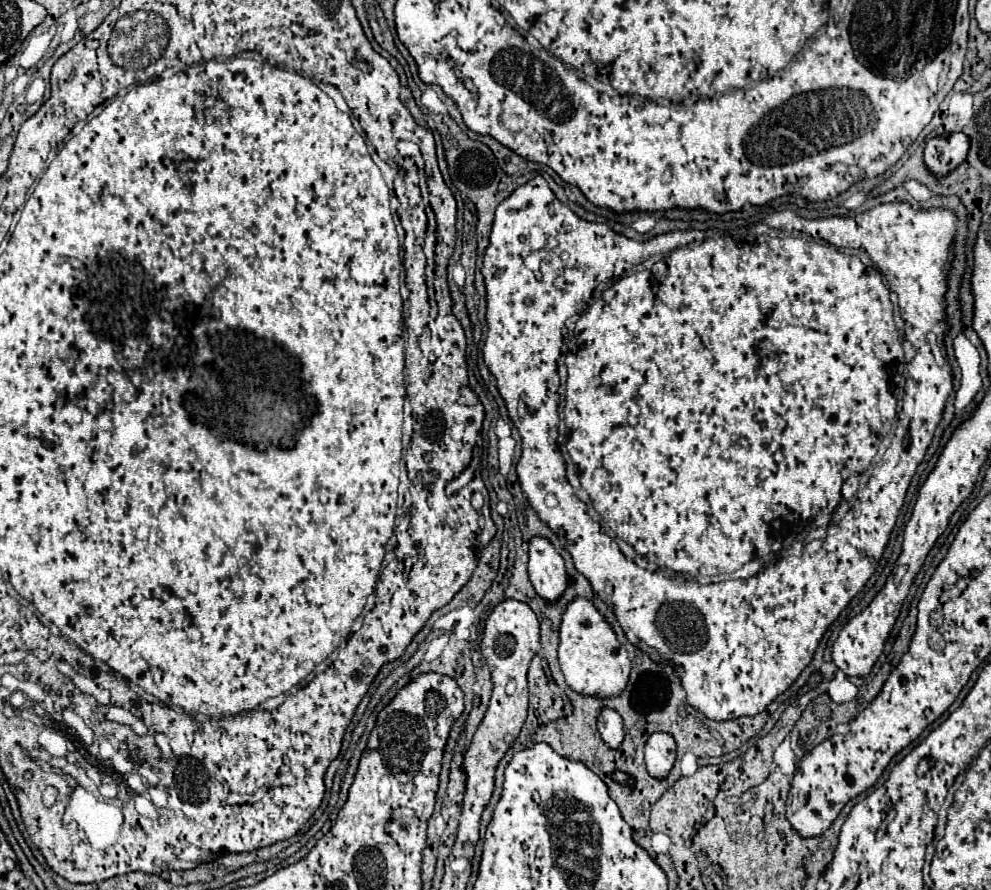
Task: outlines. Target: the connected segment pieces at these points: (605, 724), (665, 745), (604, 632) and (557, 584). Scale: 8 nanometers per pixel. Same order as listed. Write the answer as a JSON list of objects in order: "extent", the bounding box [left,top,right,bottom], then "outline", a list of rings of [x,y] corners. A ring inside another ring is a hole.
[{"extent":[597,708,625,750],"outline":[[[605,708],[599,718],[597,718],[597,728],[599,728],[599,734],[601,734],[601,740],[617,750],[625,738],[625,730],[623,730],[623,720],[621,716],[615,712],[615,710],[609,710]]]},{"extent":[645,732,675,780],"outline":[[[665,732],[651,734],[645,742],[645,764],[647,772],[657,778],[665,780],[675,764],[675,740]]]},{"extent":[559,598,631,698],"outline":[[[577,598],[567,606],[561,620],[559,638],[561,638],[559,666],[571,690],[583,696],[597,696],[597,698],[619,696],[625,690],[631,660],[627,656],[625,646],[619,644],[613,628],[605,622],[605,618],[597,612],[597,608],[589,600]]]},{"extent":[529,538,567,604],"outline":[[[531,538],[529,542],[529,578],[535,592],[551,604],[555,604],[567,588],[563,558],[545,538]]]}]

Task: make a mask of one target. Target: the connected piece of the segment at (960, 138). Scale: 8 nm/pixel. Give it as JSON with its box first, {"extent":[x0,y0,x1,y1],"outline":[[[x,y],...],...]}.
{"extent":[925,132,969,176],"outline":[[[963,132],[935,136],[925,146],[925,164],[937,176],[949,174],[965,160],[967,152],[969,152],[969,136],[965,136]]]}

